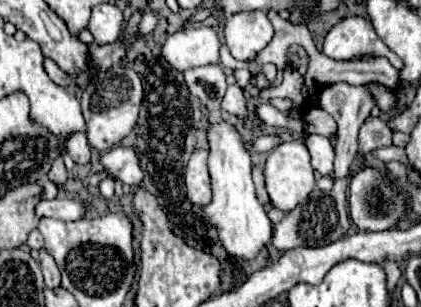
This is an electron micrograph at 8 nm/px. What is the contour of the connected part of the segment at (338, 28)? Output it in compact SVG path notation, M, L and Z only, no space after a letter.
M363 16L341 18L327 32L323 54L333 60L349 60L353 56L363 56L363 54L385 56L397 70L403 68L401 58L383 44L383 40L375 34L371 22Z

